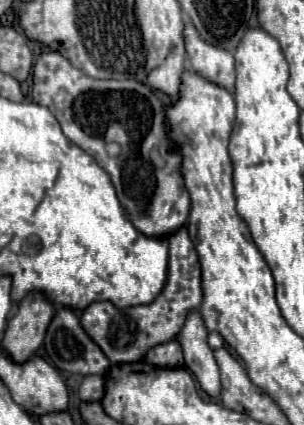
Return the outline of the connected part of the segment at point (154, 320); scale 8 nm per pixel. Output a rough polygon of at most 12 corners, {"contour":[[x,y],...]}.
{"contour":[[187,227],[171,235],[167,281],[151,305],[89,305],[81,325],[111,363],[173,341],[201,305]]}

